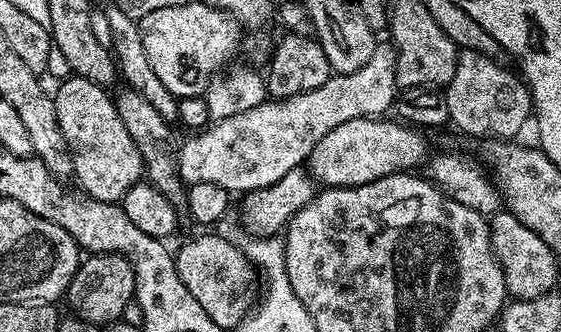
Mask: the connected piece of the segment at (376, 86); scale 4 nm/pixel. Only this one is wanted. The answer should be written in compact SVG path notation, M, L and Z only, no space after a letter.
M389 41L378 42L377 47L367 60L367 65L355 69L355 73L346 75L330 74L319 89L311 89L307 93L299 93L290 99L266 99L261 104L243 113L227 117L221 121L212 122L199 132L190 134L186 143L180 144L177 152L177 172L182 184L211 181L211 185L223 185L231 193L248 193L258 191L263 187L275 185L279 177L287 177L287 173L298 170L308 160L309 154L335 129L335 125L343 125L343 121L355 121L366 117L381 117L385 111L394 106L399 94L395 69L397 68L397 52Z

